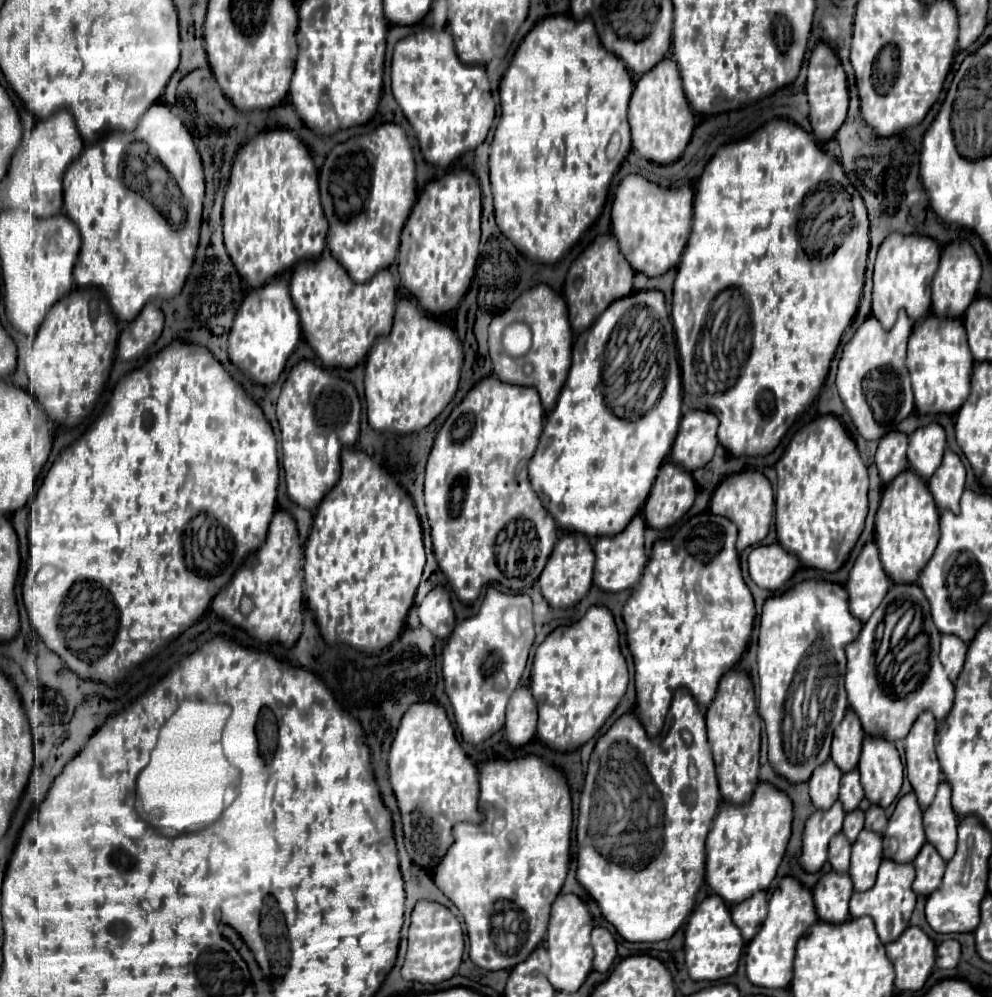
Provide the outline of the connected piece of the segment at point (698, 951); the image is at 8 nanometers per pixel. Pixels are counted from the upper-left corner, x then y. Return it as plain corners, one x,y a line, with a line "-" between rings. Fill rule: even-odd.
716,894
704,898
694,912
690,914
684,930
684,952
686,966
692,980
720,980
736,972
740,954
744,948
744,940
740,936
738,926
734,926
730,918
730,906
722,902

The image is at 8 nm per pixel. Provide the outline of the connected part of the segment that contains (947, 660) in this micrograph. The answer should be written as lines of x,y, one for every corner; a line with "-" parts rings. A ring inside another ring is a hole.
942,634
940,640
940,662
944,664
950,680
958,678
958,670
962,670
962,662
966,658
966,644
952,634

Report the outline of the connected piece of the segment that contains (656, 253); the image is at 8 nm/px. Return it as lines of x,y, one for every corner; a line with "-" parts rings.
628,174
616,188
612,202
612,232
622,256
646,276
660,276
678,266
692,226
694,192
690,186
662,188
640,174

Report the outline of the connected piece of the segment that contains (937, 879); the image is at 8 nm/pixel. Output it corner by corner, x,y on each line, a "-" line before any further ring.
926,842
918,852
914,866
916,866
916,880
912,884
914,892
924,896
932,894
942,882
944,868
946,868
944,858
938,854
938,850
930,842

